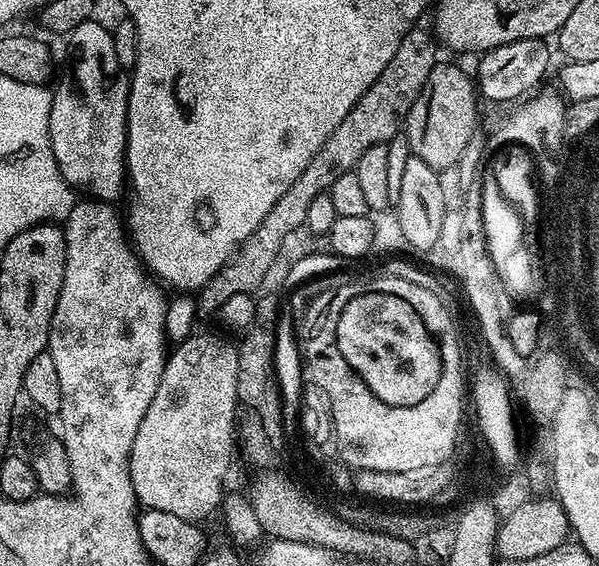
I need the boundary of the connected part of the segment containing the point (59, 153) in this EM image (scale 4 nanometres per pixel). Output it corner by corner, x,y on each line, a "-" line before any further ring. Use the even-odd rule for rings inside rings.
95,21
79,24
66,39
67,71
51,95
49,140
68,186
84,190
92,199
114,203
125,194
127,97
131,88
125,67
117,60
111,30

